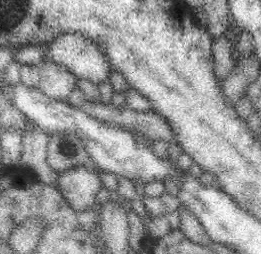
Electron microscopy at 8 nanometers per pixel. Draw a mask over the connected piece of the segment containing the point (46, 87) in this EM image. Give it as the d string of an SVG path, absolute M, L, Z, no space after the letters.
M43 61L37 64L39 72L39 89L46 98L56 102L66 102L70 93L77 88L77 78L66 70L65 66L53 61Z

